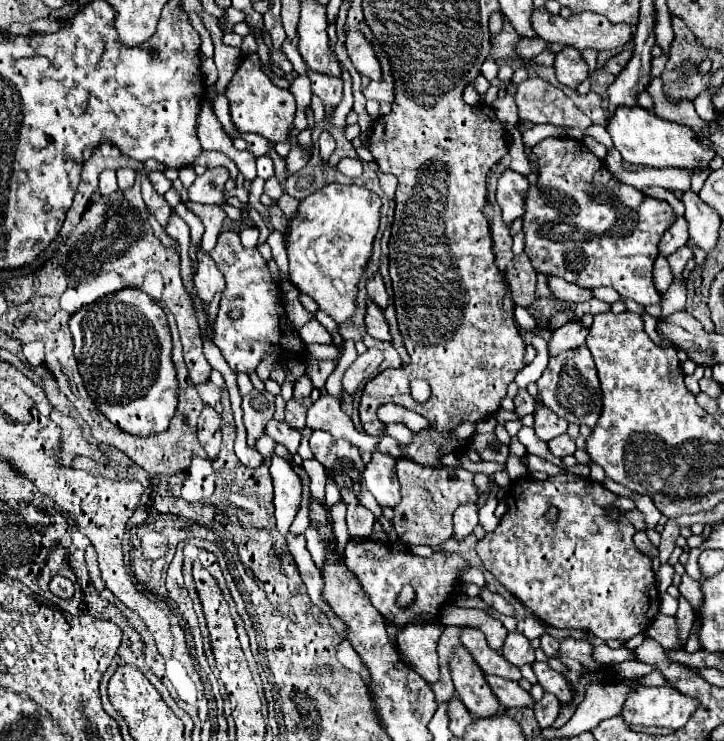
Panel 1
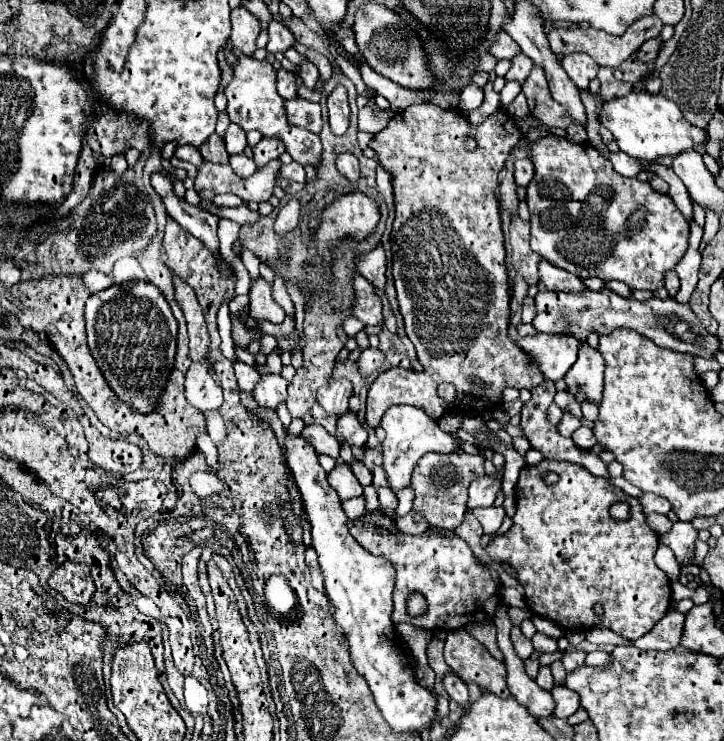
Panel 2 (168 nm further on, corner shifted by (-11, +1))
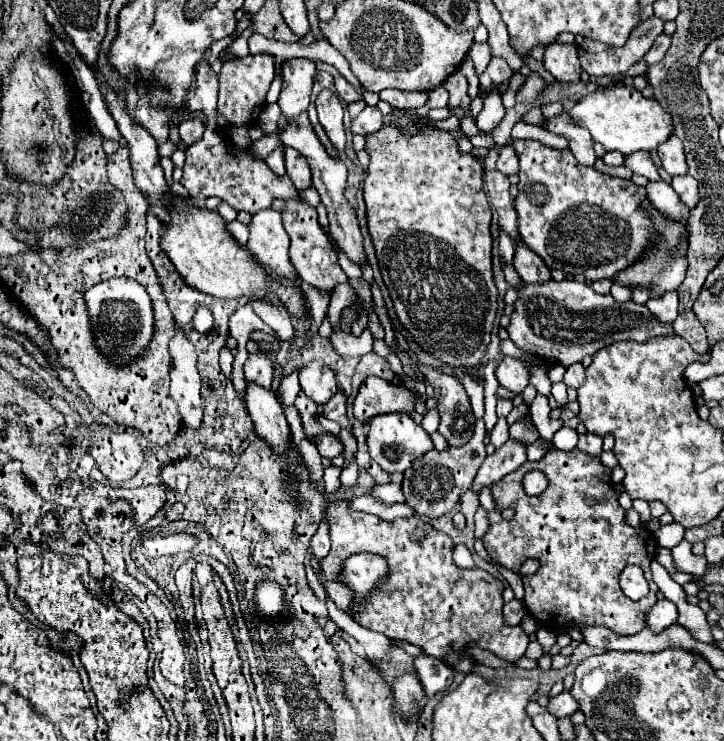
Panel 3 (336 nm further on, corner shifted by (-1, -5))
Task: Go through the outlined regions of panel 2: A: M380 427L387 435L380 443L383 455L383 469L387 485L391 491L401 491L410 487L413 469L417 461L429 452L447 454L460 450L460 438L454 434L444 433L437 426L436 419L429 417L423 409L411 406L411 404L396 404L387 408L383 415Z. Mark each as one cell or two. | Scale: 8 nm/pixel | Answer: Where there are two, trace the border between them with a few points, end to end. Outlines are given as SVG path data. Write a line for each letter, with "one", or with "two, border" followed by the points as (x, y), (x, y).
A: one

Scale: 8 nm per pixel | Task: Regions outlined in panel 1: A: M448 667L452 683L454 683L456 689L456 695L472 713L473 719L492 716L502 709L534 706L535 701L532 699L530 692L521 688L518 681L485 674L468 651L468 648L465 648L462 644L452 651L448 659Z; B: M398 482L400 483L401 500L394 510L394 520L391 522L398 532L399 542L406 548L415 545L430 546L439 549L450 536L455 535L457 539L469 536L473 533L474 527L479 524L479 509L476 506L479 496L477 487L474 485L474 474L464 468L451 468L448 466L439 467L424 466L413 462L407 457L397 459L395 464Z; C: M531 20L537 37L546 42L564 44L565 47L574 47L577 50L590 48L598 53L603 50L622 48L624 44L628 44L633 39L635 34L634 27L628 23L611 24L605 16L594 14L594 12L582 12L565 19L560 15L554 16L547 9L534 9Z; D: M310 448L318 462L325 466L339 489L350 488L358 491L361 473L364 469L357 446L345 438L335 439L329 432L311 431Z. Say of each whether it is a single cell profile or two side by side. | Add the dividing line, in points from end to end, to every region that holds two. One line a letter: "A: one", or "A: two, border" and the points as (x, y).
A: two, border (487, 675), (486, 680), (489, 688), (502, 708)
B: two, border (475, 503), (463, 503), (454, 511), (452, 515), (453, 534)
C: one
D: one

